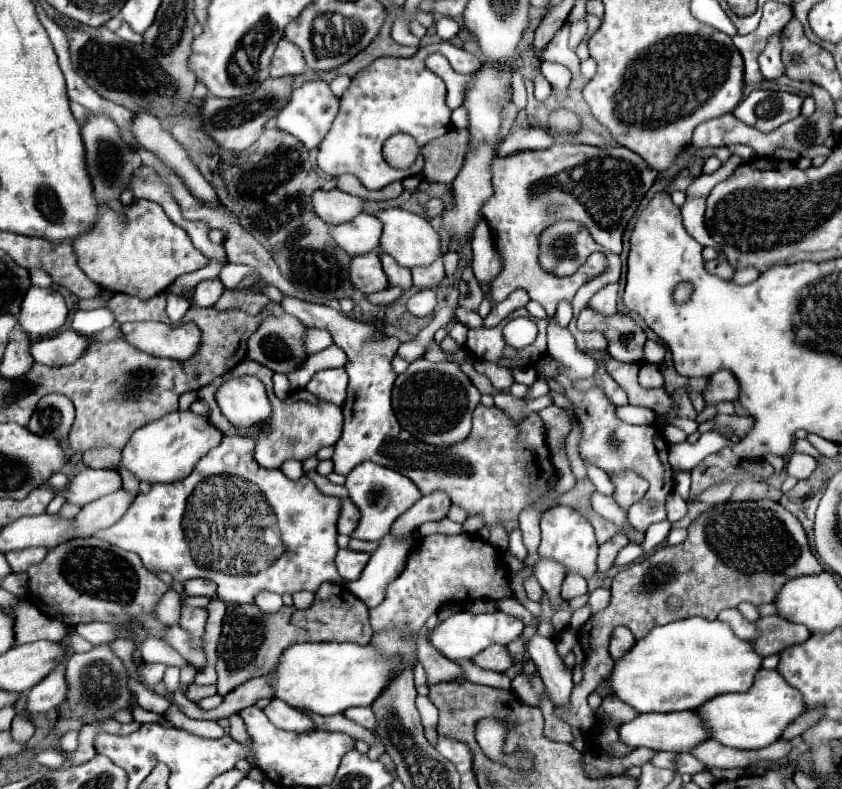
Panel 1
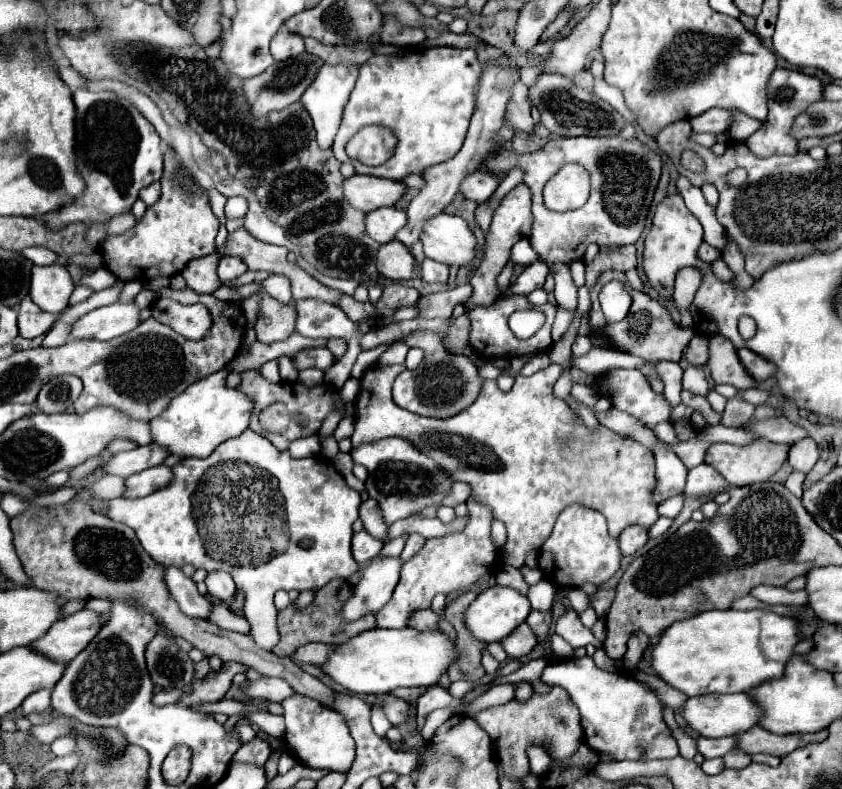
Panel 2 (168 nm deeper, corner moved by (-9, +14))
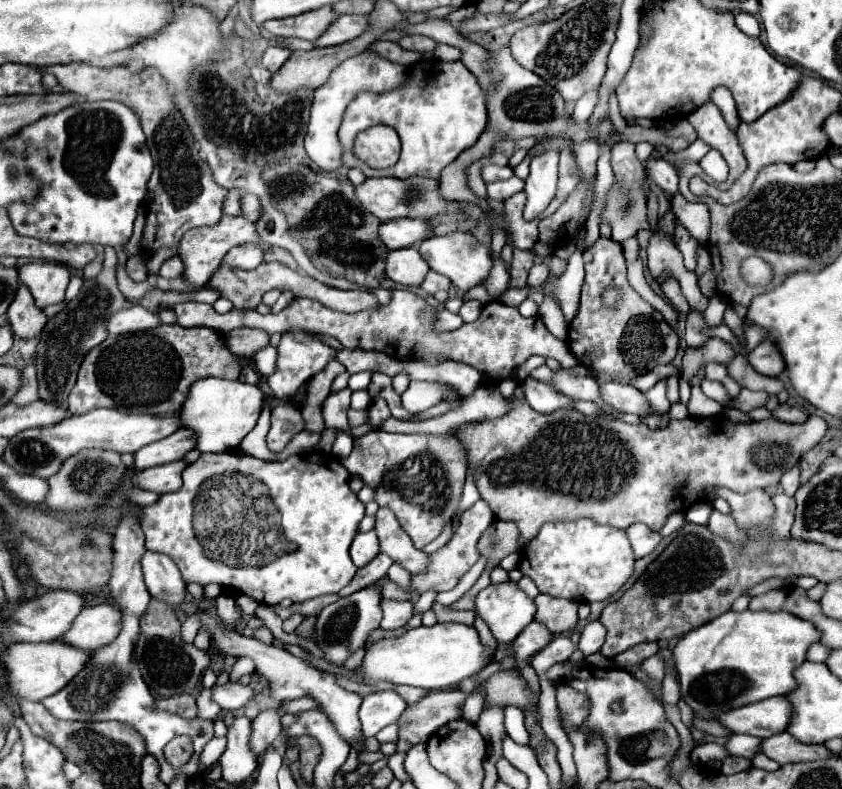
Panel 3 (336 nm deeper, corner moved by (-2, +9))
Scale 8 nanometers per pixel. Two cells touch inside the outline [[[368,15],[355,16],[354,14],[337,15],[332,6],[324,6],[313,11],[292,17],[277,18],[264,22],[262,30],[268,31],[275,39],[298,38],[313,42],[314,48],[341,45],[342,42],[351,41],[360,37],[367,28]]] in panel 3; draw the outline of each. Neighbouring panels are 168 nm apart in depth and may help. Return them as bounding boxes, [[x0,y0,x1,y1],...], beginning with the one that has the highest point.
[[262,6,339,42],[313,14,368,48]]

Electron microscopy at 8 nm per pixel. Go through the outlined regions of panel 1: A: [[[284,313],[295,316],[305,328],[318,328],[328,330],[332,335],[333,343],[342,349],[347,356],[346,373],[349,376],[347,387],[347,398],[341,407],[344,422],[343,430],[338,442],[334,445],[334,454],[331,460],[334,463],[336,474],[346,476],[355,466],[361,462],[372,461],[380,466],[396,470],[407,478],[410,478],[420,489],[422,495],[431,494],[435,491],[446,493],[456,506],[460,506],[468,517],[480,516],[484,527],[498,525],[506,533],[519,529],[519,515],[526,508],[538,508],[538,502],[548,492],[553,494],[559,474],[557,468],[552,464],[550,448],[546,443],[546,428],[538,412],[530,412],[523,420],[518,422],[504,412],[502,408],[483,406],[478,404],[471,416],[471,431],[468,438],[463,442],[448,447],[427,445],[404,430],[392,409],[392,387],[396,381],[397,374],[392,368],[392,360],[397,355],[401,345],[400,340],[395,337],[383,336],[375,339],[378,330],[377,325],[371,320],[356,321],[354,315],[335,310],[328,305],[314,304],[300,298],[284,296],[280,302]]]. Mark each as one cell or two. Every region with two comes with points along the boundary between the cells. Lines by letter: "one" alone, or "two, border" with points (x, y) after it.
A: one

